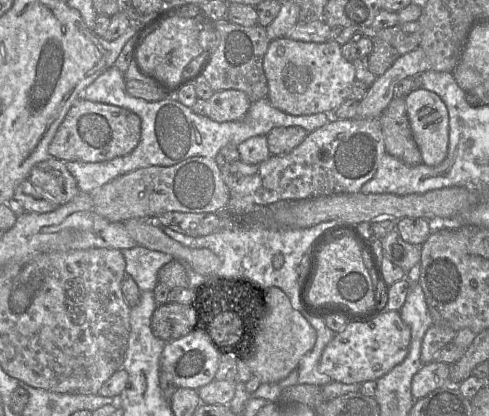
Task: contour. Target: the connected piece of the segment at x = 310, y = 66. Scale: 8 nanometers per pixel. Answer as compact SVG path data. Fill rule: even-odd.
M284 36L273 39L263 58L263 70L270 103L295 116L332 113L348 98L348 90L356 80L353 64L343 57L341 46L333 40L315 43Z

